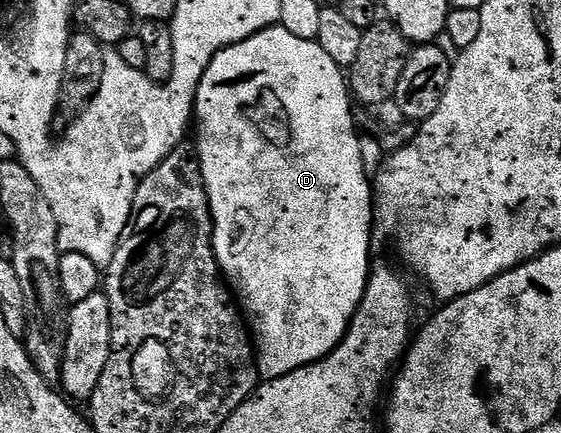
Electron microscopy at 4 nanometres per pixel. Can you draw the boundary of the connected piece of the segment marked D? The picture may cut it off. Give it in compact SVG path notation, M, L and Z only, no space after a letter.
M280 24L263 29L241 43L233 43L221 51L217 51L213 55L205 75L201 75L201 83L197 87L195 111L193 114L197 125L199 121L199 149L197 148L197 156L203 182L207 188L207 198L211 208L211 221L215 225L215 254L217 255L219 272L223 274L232 294L237 298L237 304L245 318L246 324L249 326L249 332L257 350L259 376L268 381L275 381L277 378L289 375L301 367L313 364L314 361L320 361L321 358L328 357L341 344L347 335L347 330L351 328L351 318L359 310L359 304L367 290L367 280L371 277L371 270L373 268L373 262L371 262L371 224L375 221L375 209L371 206L371 197L373 201L373 181L369 173L367 177L367 165L363 162L363 149L359 146L358 135L355 134L355 117L351 114L351 105L353 106L353 98L349 92L349 81L345 76L344 70L340 69L337 63L333 63L333 59L329 59L329 55L325 55L325 51L319 46L318 40L297 39L297 35L292 35L289 31L285 31Z

